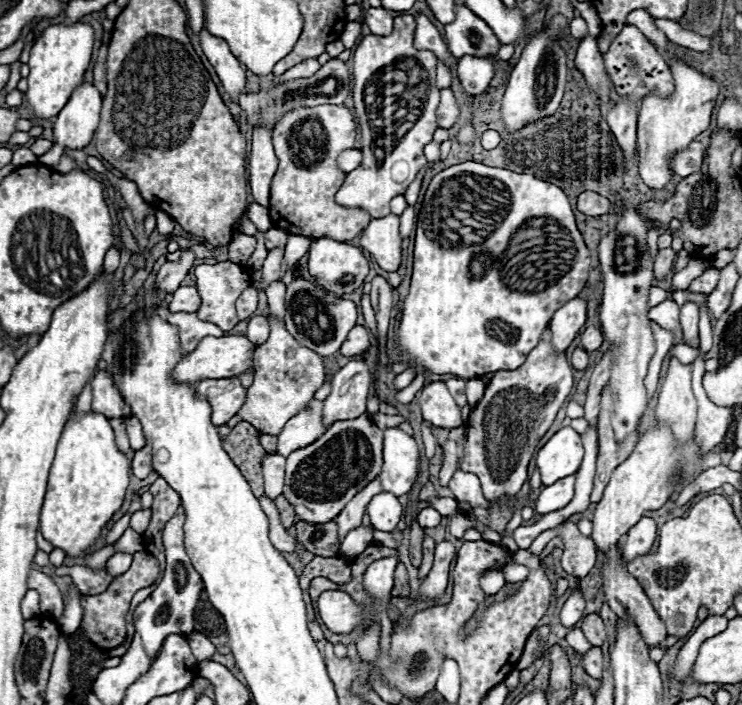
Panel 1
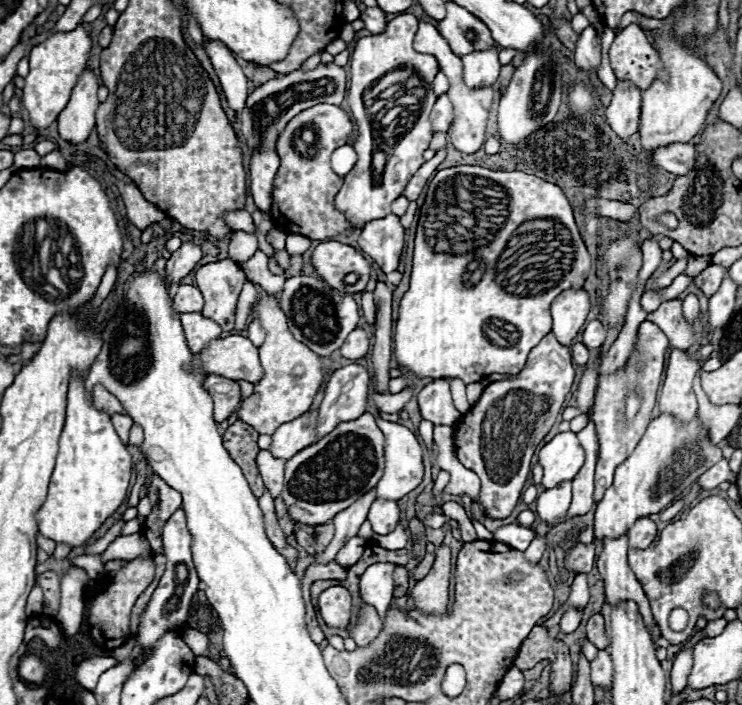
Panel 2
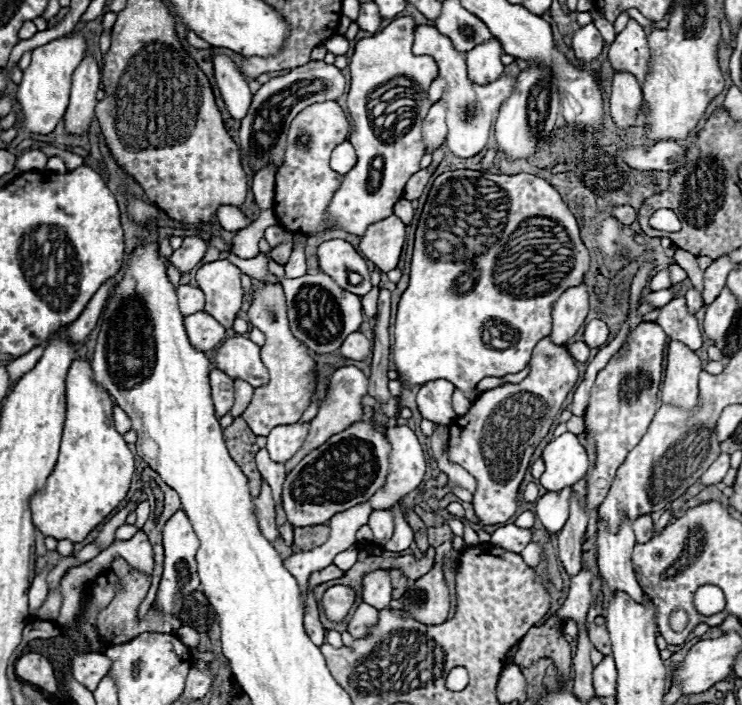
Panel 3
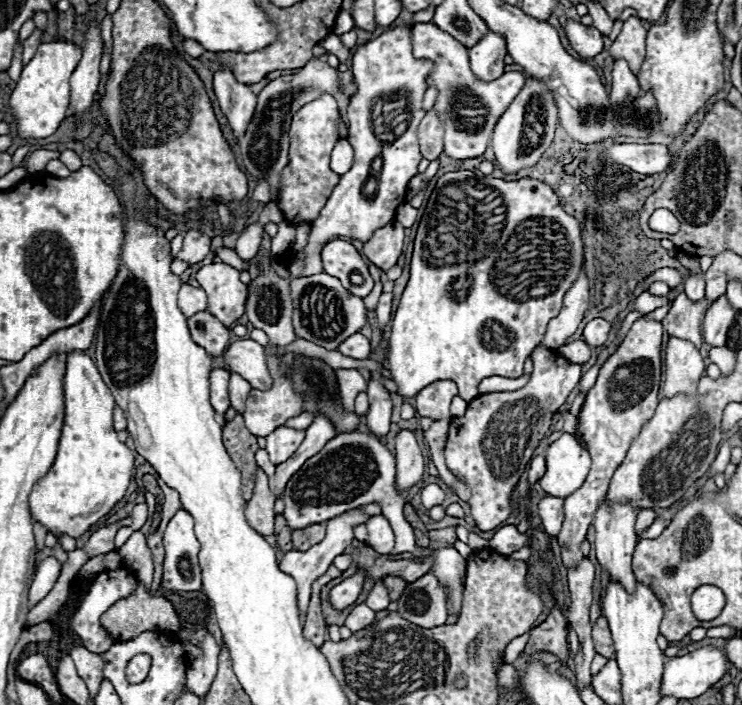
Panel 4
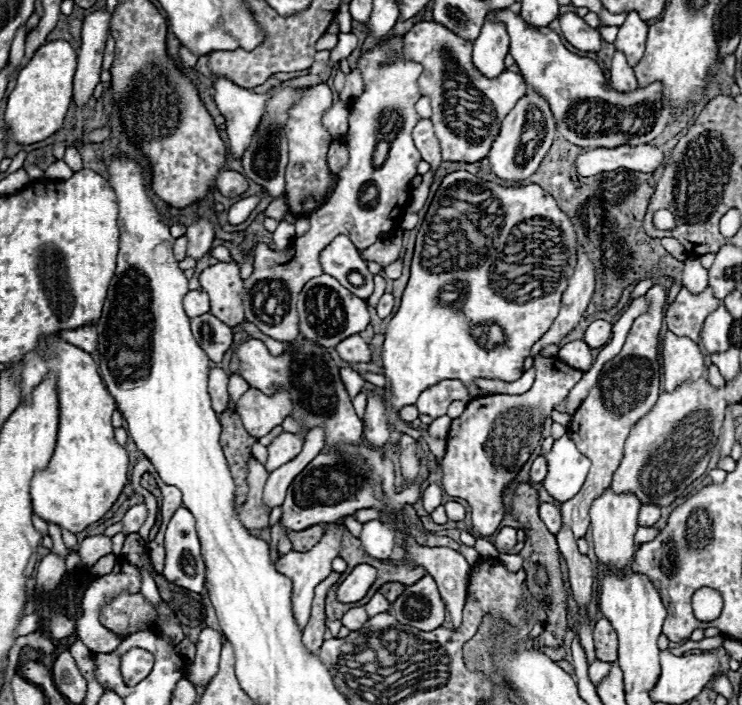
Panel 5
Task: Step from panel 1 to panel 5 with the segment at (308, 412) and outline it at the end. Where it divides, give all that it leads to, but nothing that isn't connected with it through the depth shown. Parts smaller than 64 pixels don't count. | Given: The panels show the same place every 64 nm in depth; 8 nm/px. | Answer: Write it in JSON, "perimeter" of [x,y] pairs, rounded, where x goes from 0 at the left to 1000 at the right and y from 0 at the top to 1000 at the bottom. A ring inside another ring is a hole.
{"perimeter":[[[380,613],[364,633],[361,633],[361,652],[358,652],[358,667],[367,670],[369,664],[377,664],[380,658],[396,652],[402,641],[407,638],[407,621],[399,616]]]}

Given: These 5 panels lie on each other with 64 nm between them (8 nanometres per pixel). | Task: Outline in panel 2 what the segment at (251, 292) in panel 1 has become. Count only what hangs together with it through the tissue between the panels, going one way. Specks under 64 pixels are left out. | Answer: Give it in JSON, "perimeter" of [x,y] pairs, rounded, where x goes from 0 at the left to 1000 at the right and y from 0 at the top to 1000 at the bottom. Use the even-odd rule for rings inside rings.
{"perimeter":[[[337,397],[329,400],[329,409],[326,409],[326,417],[321,423],[321,437],[318,437],[318,468],[329,468],[332,465],[332,454],[337,448],[337,440],[340,434],[345,431],[345,409]]]}

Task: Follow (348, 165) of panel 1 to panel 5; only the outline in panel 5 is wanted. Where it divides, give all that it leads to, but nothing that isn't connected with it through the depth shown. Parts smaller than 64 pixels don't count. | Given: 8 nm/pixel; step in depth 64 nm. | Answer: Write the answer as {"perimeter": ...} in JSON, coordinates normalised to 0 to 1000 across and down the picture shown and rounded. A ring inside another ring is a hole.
{"perimeter":[[[450,199],[445,204],[445,216],[442,216],[442,235],[447,244],[458,244],[461,233],[466,233],[466,210],[461,201]]]}

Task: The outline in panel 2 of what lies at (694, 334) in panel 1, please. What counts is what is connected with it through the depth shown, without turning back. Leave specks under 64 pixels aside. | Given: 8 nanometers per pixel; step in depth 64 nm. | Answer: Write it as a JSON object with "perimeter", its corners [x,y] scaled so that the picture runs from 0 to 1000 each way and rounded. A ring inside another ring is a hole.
{"perimeter":[[[927,417],[922,423],[922,431],[919,431],[919,440],[922,440],[922,448],[927,457],[935,457],[941,443],[943,443],[943,434],[941,434],[941,423],[935,417]]]}

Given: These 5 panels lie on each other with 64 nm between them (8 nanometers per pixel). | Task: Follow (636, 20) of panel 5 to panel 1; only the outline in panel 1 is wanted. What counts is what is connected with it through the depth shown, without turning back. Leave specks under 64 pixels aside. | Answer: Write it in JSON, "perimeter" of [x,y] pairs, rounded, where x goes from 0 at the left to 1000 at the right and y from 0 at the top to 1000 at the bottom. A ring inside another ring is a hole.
{"perimeter":[[[841,37],[841,43],[825,57],[819,74],[814,77],[814,91],[836,136],[854,136],[857,142],[865,142],[881,128],[887,128],[889,136],[903,136],[908,128],[908,113],[900,91],[857,37]]]}

